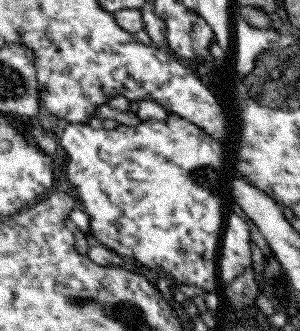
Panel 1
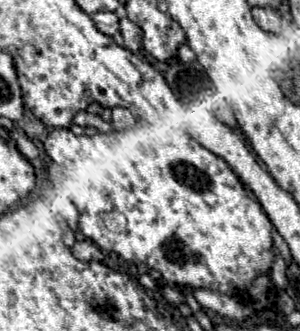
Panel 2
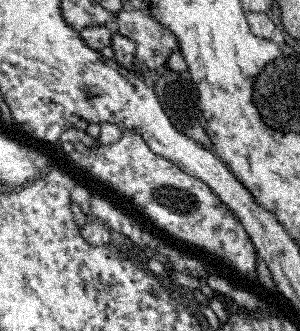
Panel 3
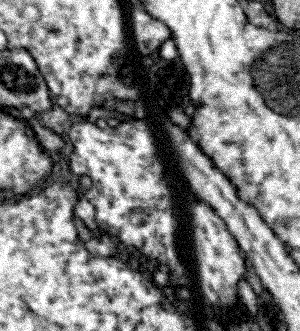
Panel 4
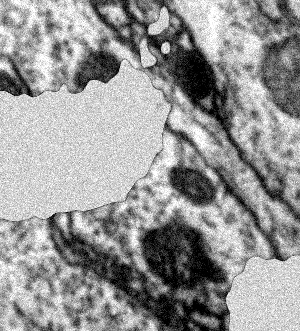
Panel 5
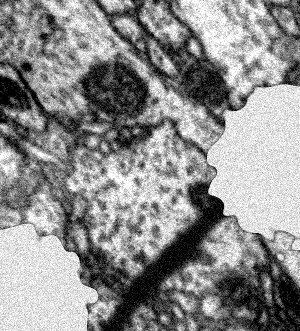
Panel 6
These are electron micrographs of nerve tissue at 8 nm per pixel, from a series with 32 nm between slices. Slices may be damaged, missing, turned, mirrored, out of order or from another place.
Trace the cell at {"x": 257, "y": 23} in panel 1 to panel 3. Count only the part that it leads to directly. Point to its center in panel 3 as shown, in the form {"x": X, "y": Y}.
{"x": 262, "y": 25}

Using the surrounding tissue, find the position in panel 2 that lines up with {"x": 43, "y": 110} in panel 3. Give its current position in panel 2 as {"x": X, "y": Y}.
{"x": 54, "y": 93}

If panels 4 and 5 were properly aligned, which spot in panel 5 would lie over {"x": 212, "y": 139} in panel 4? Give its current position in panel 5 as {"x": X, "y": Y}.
{"x": 240, "y": 130}

